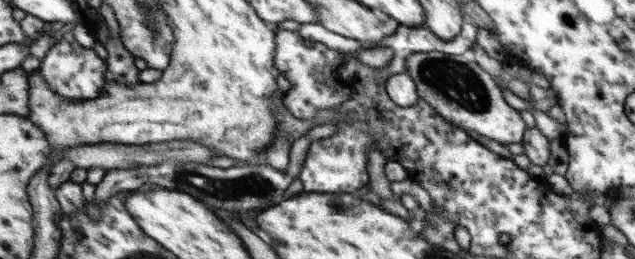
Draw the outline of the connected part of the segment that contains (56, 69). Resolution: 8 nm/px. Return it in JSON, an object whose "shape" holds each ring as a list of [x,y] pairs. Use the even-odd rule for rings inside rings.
{"shape":[[[74,31],[66,33],[60,42],[49,50],[41,63],[40,70],[50,81],[52,89],[72,99],[96,99],[108,88],[111,77],[110,66],[107,60],[100,58],[100,54],[92,48],[85,48],[74,36]]]}

